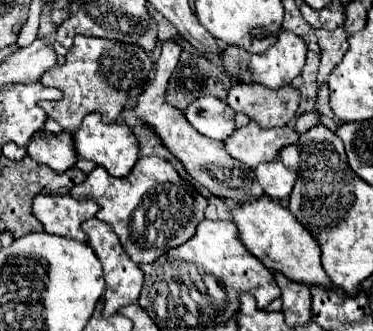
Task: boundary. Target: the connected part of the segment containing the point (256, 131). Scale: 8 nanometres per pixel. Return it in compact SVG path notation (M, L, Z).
M249 122L233 132L233 136L225 142L225 148L245 166L257 168L261 162L275 160L285 146L291 146L297 140L297 132L289 126L265 130L257 122Z

